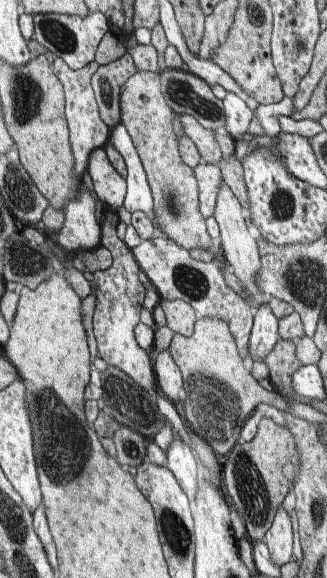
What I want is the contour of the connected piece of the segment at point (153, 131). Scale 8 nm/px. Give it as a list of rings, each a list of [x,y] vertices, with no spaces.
[[[137,71],[128,81],[126,81],[121,91],[121,123],[132,135],[133,143],[137,147],[141,161],[144,163],[145,172],[148,174],[149,185],[152,187],[154,219],[153,226],[157,234],[161,234],[172,241],[177,242],[186,251],[191,249],[204,249],[204,251],[212,251],[216,257],[214,261],[222,263],[222,273],[226,285],[230,287],[238,295],[244,295],[244,287],[238,277],[226,267],[224,255],[210,243],[210,233],[206,233],[205,216],[201,213],[200,187],[194,173],[193,168],[186,165],[181,157],[180,137],[174,133],[173,121],[179,115],[175,113],[172,106],[168,104],[168,98],[159,86],[159,72]]]

